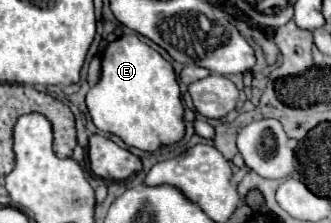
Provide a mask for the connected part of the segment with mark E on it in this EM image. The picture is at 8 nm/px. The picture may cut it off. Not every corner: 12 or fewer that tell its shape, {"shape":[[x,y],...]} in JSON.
{"shape":[[136,34],[102,52],[94,124],[154,152],[184,136],[174,68]]}

